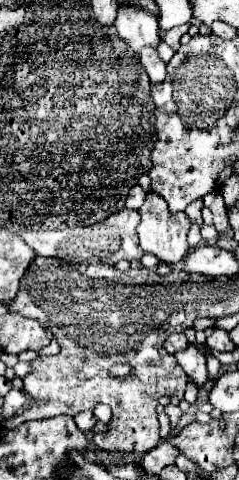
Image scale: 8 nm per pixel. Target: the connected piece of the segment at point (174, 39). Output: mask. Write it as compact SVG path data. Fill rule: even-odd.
M189 24L171 28L171 30L161 30L161 34L163 34L163 42L169 44L169 46L173 46L173 44L177 44L177 42L181 40L181 36L183 36L187 30L189 30Z

